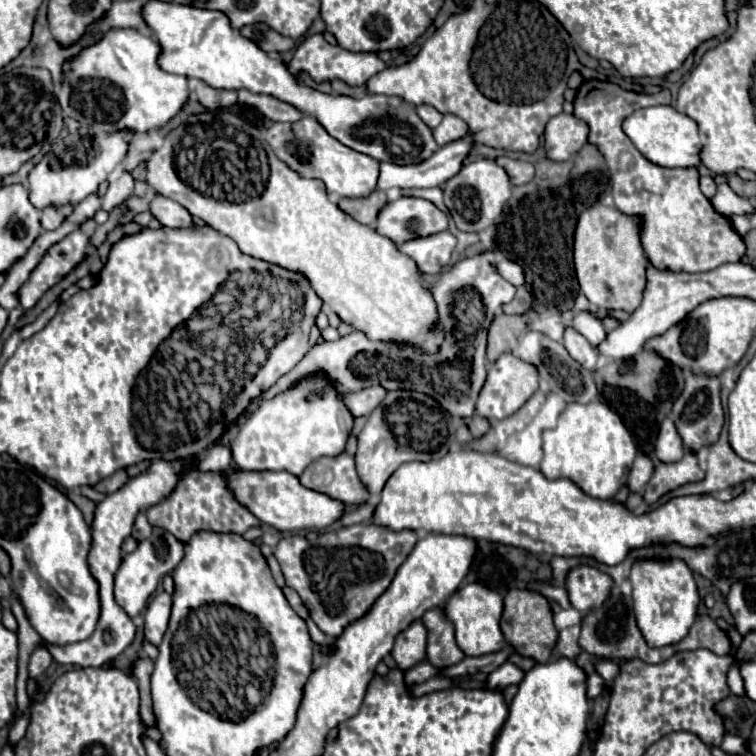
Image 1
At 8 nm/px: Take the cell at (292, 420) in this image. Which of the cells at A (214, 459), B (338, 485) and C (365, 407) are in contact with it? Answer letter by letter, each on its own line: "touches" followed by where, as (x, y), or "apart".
A: touches (231, 453)
B: touches (321, 457)
C: touches (348, 408)

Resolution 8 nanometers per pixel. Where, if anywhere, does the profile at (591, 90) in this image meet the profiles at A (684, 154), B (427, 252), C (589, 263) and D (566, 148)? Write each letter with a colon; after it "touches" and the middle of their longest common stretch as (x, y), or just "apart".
A: touches (637, 148)
B: apart
C: touches (639, 232)
D: touches (584, 123)

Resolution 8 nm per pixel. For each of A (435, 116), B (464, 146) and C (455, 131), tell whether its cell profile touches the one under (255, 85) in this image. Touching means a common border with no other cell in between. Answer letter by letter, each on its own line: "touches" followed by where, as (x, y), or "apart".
A: touches (422, 120)
B: touches (408, 164)
C: touches (434, 138)

